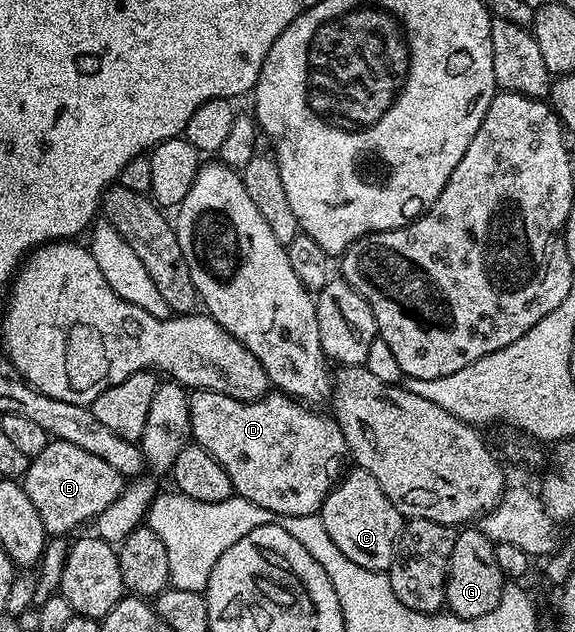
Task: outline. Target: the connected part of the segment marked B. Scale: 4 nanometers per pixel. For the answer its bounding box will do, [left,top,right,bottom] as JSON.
[22,439,125,536]

